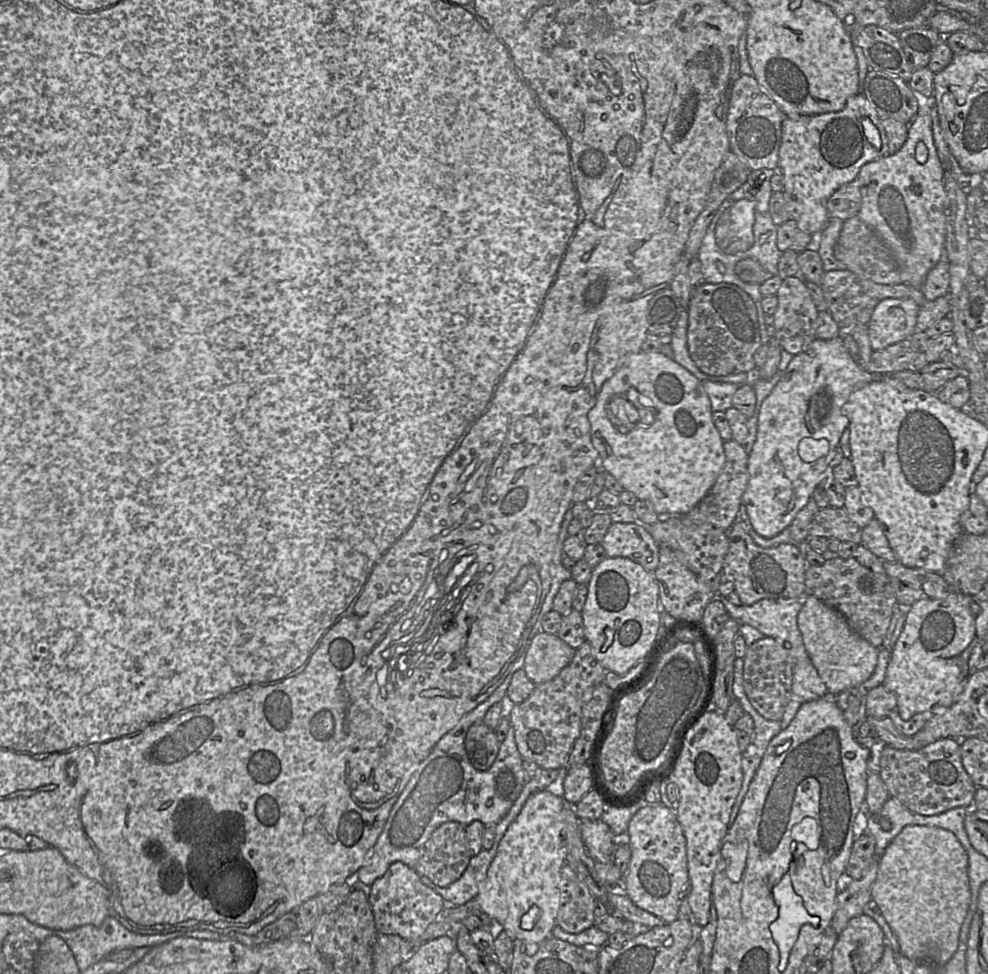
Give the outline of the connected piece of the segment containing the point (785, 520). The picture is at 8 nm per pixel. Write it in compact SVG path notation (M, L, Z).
M842 336L829 340L815 338L804 351L793 355L782 377L760 406L756 439L748 454L748 482L742 503L753 529L759 535L772 538L791 525L797 513L812 498L819 480L828 474L828 463L835 454L843 431L849 426L849 419L842 408L850 394L859 386L882 377L893 377L911 389L934 393L920 372L907 369L892 374L872 374L860 368L846 350Z

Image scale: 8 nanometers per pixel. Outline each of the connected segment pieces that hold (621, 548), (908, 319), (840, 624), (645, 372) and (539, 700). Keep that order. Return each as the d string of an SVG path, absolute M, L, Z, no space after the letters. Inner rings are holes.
M612 522L601 545L608 557L628 558L653 573L658 567L659 546L643 523Z
M886 298L880 301L867 324L873 351L910 339L915 332L920 308L911 298Z
M815 596L803 597L803 605L797 616L798 628L809 657L828 694L838 695L854 690L870 678L878 660L878 648L872 646L848 625L844 616Z
M639 351L630 354L623 360L615 373L604 382L595 405L588 413L588 420L591 427L591 441L599 455L599 467L602 471L610 473L622 485L624 490L634 494L637 499L651 502L655 512L659 516L685 515L708 493L716 482L717 477L725 464L725 453L723 449L724 440L721 438L721 435L713 422L712 414L711 402L702 386L702 381L678 364L674 359L665 356L660 352ZM615 398L628 400L636 406L636 412L638 414L631 425L628 425L627 422L627 425L625 425L624 428L616 426L619 422L616 423L617 421L610 414L610 402Z
M586 640L575 651L571 662L555 678L536 685L525 701L513 705L508 719L521 757L535 762L543 769L565 767L579 736L582 707L590 699L594 688L604 682L605 675L606 670L598 662Z

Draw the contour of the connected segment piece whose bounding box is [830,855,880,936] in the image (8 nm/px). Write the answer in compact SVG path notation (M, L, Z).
M874 855L865 874L856 880L851 880L847 886L838 892L836 897L836 911L830 926L839 934L845 929L850 919L863 913L863 909L872 901L872 886L876 880L880 857Z

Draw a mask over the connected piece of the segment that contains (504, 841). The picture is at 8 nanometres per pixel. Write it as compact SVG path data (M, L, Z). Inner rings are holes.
M546 790L531 795L500 840L496 855L489 866L486 878L480 884L477 896L463 905L443 908L419 938L419 945L446 935L455 923L461 922L473 913L486 913L493 922L502 926L513 941L522 942L525 953L535 954L539 944L551 937L556 925L560 904L561 869L566 863L566 803L563 797Z

